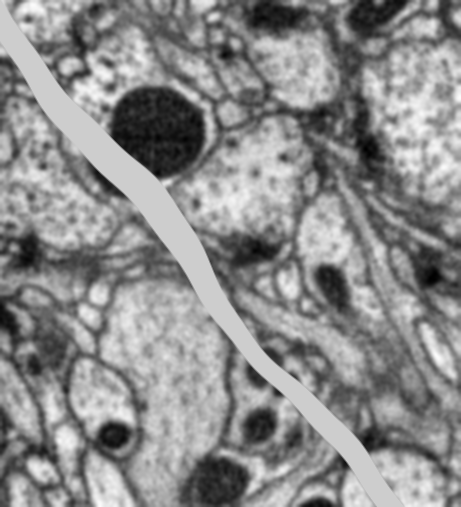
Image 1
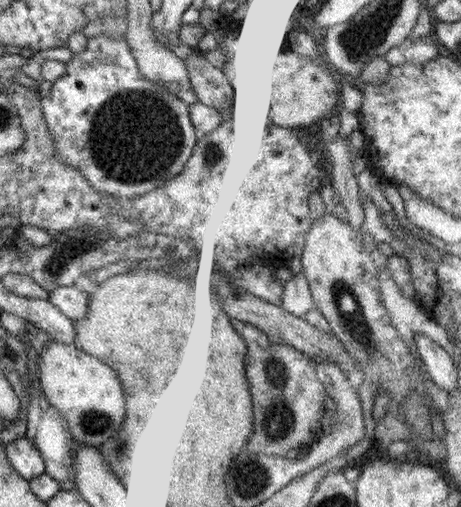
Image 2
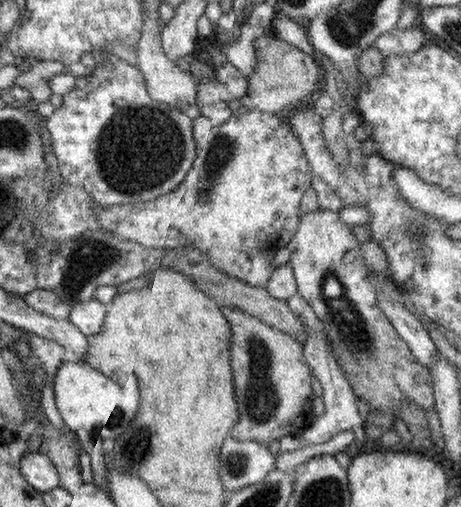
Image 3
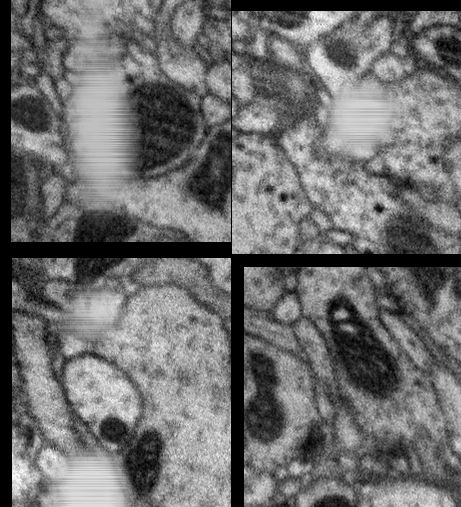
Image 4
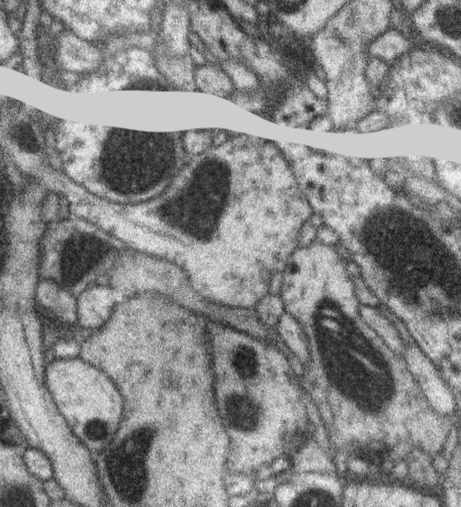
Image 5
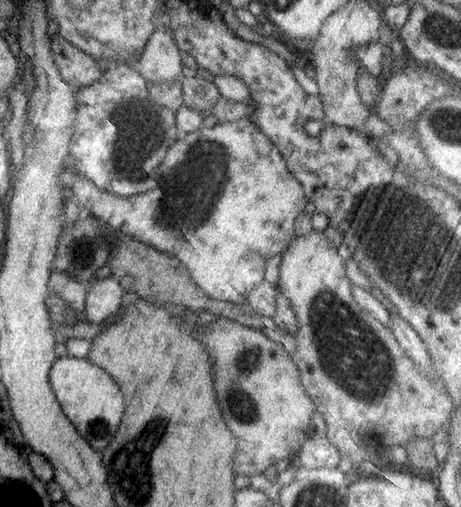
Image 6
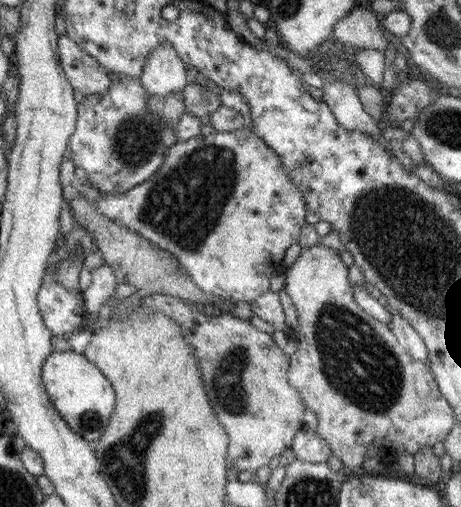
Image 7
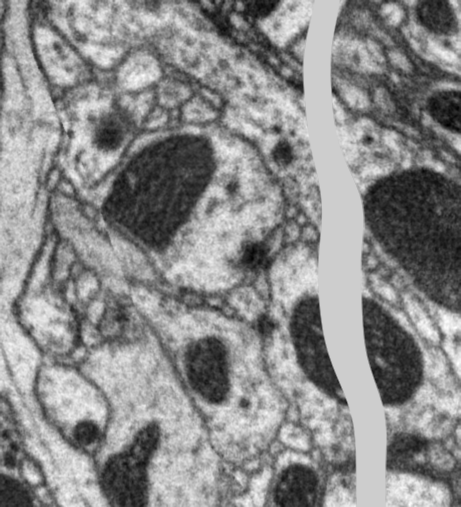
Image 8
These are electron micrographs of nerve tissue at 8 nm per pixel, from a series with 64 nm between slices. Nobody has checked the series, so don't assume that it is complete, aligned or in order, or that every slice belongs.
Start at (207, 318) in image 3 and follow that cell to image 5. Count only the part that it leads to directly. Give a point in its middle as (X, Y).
(167, 467)

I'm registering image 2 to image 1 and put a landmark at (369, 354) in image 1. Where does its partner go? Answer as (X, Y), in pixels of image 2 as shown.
(375, 368)

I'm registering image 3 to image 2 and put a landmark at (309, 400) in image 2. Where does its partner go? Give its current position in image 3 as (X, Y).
(296, 384)

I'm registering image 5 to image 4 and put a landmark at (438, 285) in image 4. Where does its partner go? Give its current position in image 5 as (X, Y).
(423, 283)

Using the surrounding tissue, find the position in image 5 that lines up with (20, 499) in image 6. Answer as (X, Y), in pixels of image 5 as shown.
(14, 495)

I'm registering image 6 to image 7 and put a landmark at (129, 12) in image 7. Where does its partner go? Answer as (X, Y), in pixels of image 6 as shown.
(123, 6)

